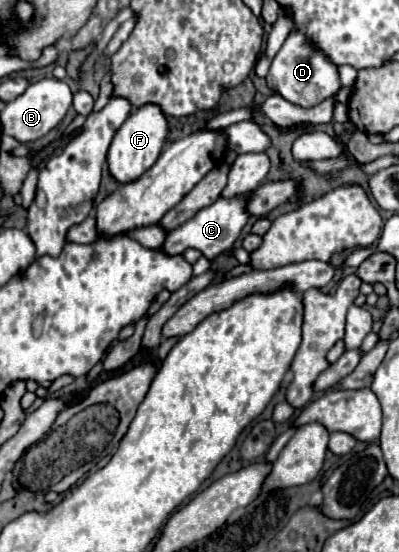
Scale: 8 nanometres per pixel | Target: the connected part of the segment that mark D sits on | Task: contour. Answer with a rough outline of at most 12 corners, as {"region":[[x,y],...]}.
{"region":[[291,30],[265,80],[303,108],[341,88],[337,64]]}

